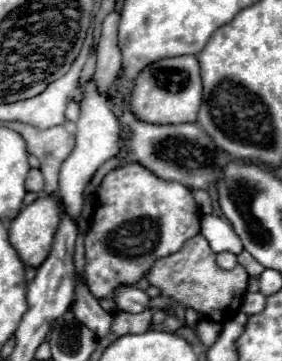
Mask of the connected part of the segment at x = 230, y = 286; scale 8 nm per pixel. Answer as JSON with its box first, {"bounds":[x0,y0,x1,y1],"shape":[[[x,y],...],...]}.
{"bounds":[145,232,249,322],"shape":[[[199,232],[193,238],[189,238],[179,252],[159,258],[145,274],[145,278],[151,286],[161,290],[161,296],[173,298],[183,308],[193,308],[195,312],[207,316],[213,322],[227,322],[241,308],[243,294],[247,292],[249,274],[241,264],[237,264],[233,270],[223,270],[217,266],[215,258],[217,254],[211,250],[207,238]]]}

